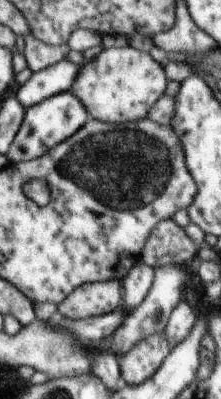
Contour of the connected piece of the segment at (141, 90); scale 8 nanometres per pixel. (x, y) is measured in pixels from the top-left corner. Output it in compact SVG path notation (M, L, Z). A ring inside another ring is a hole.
M128 44L120 48L104 48L80 66L76 81L67 91L82 101L91 118L119 124L144 119L153 104L164 95L166 84L167 77L162 63L153 60L149 53Z

